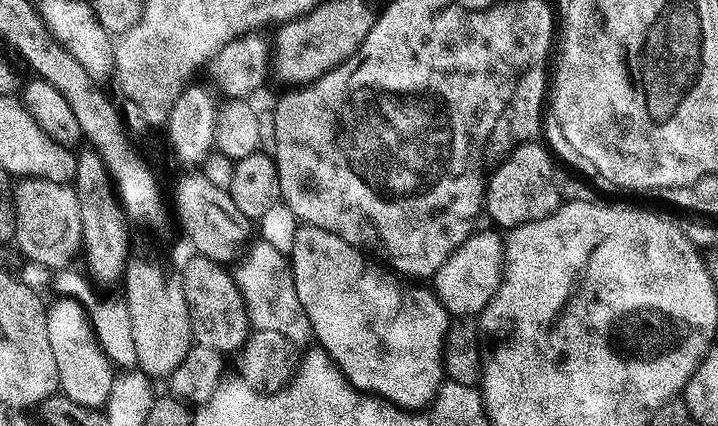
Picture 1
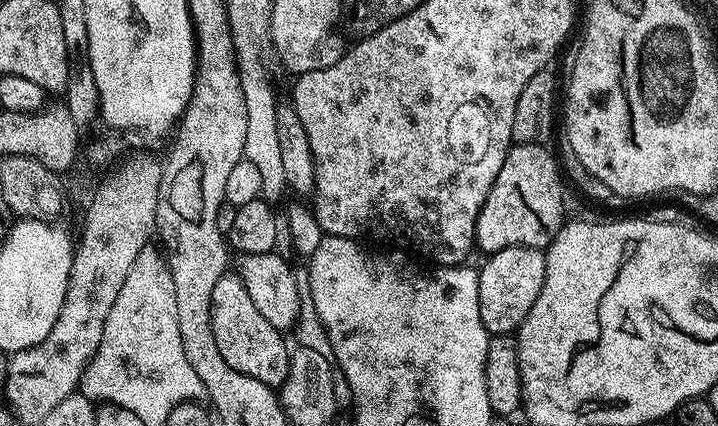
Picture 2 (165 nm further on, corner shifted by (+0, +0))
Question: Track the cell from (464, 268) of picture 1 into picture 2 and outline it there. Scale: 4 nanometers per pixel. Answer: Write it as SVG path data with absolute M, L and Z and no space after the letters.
M514 246L493 252L478 271L478 310L482 314L482 326L492 336L506 336L515 333L520 324L530 314L534 302L544 285L546 274L545 253L538 248Z

